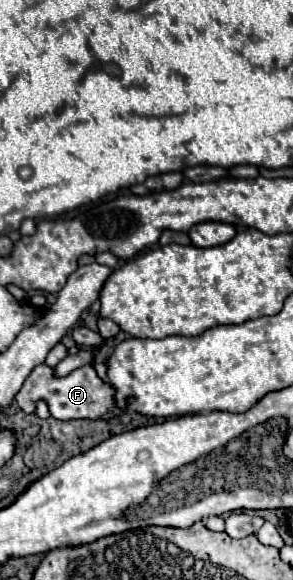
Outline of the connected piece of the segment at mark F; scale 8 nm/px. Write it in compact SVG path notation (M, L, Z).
M38 365L32 369L32 373L26 377L22 389L16 395L16 403L22 411L34 413L36 401L46 401L50 407L50 415L60 421L70 419L98 419L98 417L112 417L116 411L114 403L114 389L110 383L102 381L92 365L82 365L76 371L72 371L66 377L54 377L52 369L48 365Z

